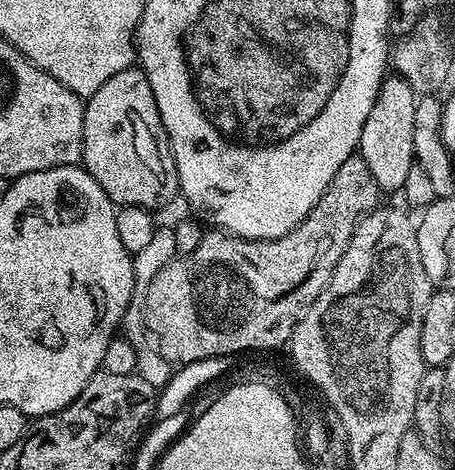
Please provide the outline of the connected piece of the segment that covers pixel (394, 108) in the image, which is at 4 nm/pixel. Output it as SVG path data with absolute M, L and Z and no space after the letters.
M398 74L388 75L379 87L373 110L369 110L369 118L365 118L357 152L365 158L373 178L377 178L384 193L398 193L409 175L409 166L415 163L413 110L416 99L417 93L411 88L411 83Z

